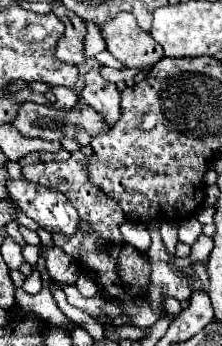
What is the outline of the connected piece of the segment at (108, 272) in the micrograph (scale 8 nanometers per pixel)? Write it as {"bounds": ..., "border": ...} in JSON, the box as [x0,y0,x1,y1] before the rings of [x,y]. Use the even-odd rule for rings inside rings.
{"bounds":[22,146,158,328],"border":[[[80,146],[72,156],[64,162],[46,162],[46,164],[30,164],[22,168],[22,176],[28,182],[42,184],[46,188],[62,192],[72,206],[78,210],[78,216],[82,222],[90,224],[88,232],[82,232],[76,228],[72,236],[66,234],[52,234],[54,246],[62,248],[68,256],[72,256],[78,266],[96,282],[98,286],[98,296],[110,302],[120,302],[124,306],[124,312],[130,316],[130,324],[136,328],[150,328],[156,320],[158,314],[150,306],[148,298],[148,288],[150,288],[150,264],[146,260],[146,254],[138,252],[134,246],[128,246],[120,234],[120,224],[126,222],[126,216],[122,208],[110,196],[104,192],[98,192],[86,180],[86,156],[90,156],[90,146]]]}

